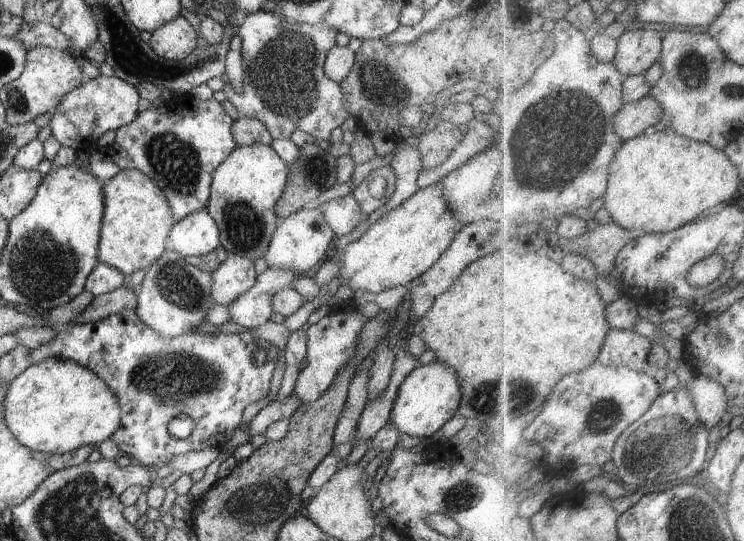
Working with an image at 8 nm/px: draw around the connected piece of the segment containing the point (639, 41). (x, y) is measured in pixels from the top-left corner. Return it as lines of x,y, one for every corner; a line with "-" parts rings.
637,29
628,31
619,40
616,66
627,76
648,72
656,62
661,61
666,34
658,30

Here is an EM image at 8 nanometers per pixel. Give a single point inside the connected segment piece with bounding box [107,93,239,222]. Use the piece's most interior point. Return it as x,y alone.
179,145

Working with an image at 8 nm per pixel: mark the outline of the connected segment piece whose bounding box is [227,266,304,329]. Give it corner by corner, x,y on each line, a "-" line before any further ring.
268,267
257,276
256,282
231,305
228,305
232,322
246,328
256,328
272,316
272,297
284,288
292,289
294,281
304,274
296,271

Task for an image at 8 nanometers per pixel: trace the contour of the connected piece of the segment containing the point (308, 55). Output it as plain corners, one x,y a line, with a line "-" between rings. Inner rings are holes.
258,11
250,14
243,14
244,19
243,23
240,26
237,35
241,38
241,53
242,53
242,62
244,68
244,83
247,86
247,89
238,92
231,89
230,80
225,82
224,94
227,96
234,108
239,112
240,116
255,118
261,120
262,123
266,125
268,132
273,136
274,139
290,139
290,135
294,130
302,130
306,134
310,134
317,140
321,140
323,146
329,142
330,132
334,128
340,127
340,125
350,116
348,109
345,105
345,92
342,90
342,87
336,81
332,81
331,78
328,78
323,71
323,66
325,64
325,58
329,50
336,45
336,34
338,31
334,27
330,27
326,23
316,23
315,25
310,25
309,23
294,23
286,19
281,19
276,14
271,12

